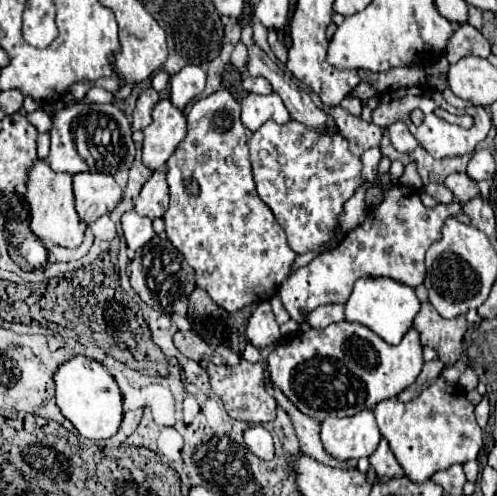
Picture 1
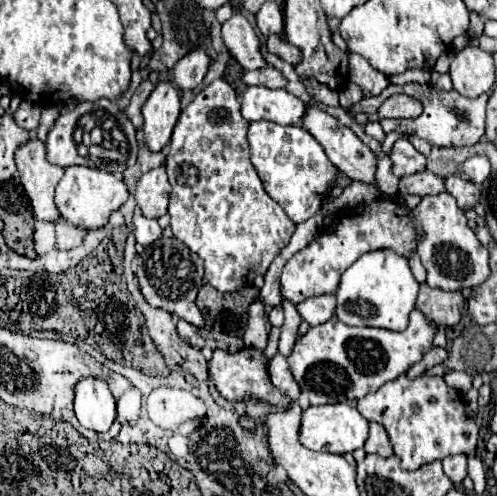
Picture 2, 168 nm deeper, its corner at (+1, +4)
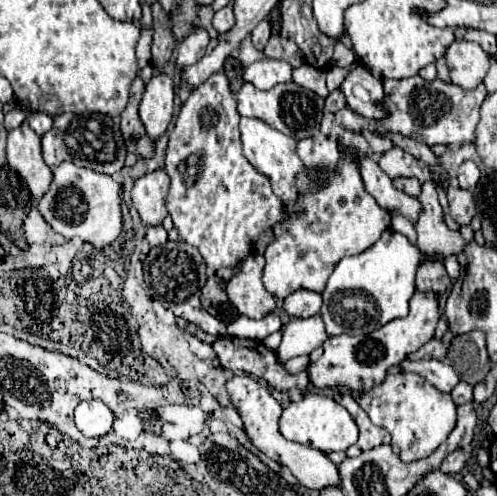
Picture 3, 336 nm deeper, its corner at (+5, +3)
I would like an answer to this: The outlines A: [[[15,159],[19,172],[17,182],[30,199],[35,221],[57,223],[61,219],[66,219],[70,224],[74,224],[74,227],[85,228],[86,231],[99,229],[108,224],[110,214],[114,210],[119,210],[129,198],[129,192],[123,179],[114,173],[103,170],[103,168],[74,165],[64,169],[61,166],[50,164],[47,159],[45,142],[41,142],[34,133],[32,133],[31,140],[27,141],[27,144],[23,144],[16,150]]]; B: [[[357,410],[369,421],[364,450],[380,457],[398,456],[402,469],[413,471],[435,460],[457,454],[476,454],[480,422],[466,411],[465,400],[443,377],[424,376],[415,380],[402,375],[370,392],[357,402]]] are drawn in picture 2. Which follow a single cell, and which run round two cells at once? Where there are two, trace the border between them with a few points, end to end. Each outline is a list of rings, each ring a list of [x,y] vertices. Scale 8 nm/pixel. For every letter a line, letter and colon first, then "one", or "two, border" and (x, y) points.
A: two, border (65, 169), (54, 190), (54, 203), (62, 218)
B: two, border (369, 421), (376, 421), (383, 427), (394, 454)

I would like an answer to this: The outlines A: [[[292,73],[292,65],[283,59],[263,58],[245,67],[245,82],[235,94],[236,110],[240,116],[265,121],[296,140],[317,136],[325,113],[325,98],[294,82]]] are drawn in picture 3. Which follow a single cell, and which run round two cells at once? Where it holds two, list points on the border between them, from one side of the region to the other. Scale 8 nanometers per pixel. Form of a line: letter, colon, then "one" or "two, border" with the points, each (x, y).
A: two, border (291, 80), (278, 82), (266, 90), (257, 88), (248, 81), (245, 82)

